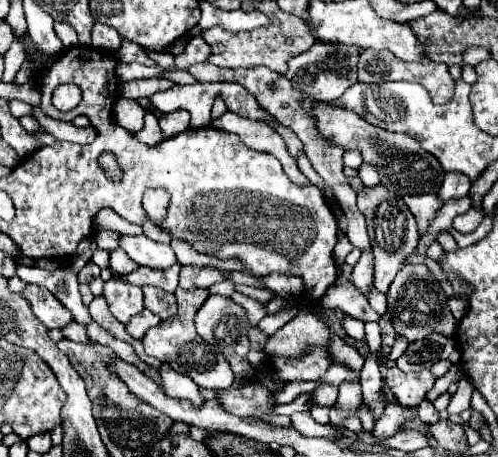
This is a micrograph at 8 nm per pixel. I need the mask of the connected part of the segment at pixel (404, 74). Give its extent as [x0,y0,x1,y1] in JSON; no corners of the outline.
[358,50,456,104]

